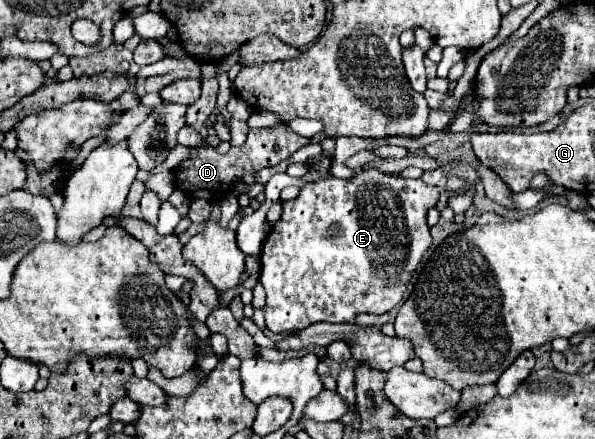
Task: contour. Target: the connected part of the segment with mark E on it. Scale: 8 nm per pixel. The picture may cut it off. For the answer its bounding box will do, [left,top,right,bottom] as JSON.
[259,168,439,332]

